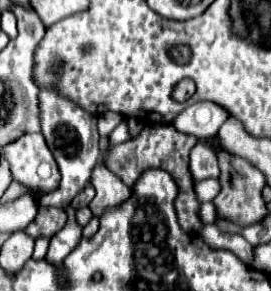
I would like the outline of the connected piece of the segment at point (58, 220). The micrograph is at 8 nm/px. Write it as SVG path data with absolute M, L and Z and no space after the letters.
M41 207L37 209L37 217L31 221L29 227L25 227L25 233L29 237L39 239L39 237L53 237L59 229L63 229L67 223L67 213L65 209L59 207Z

